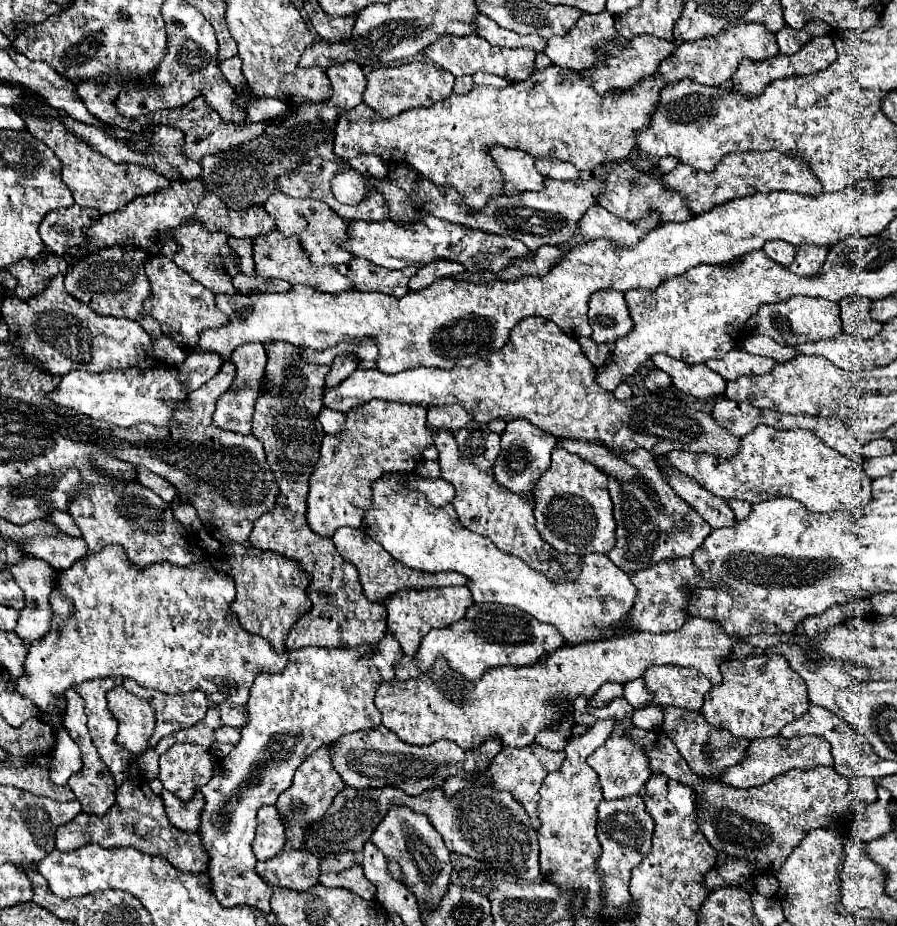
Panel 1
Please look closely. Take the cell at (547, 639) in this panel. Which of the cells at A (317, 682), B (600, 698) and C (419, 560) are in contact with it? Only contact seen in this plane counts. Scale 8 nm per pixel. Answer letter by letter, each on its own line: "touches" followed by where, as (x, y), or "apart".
A: touches (395, 665)
B: apart
C: touches (527, 613)

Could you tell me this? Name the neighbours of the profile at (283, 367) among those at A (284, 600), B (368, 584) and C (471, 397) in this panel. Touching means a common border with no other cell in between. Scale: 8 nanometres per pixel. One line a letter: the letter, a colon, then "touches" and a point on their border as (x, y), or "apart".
A: touches (301, 569)
B: touches (357, 571)
C: touches (323, 398)

